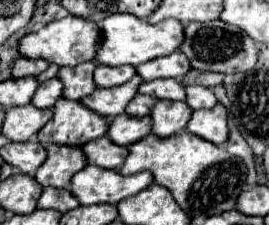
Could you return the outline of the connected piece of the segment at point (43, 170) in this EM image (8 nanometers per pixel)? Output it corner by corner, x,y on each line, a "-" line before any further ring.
46,145
48,157
36,171
36,181
44,187
66,189
72,183
74,173
88,165
86,155
80,147
70,145

